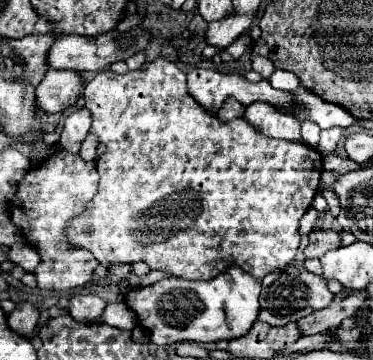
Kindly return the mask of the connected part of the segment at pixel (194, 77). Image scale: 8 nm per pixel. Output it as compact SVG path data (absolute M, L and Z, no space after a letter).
M193 69L187 75L187 85L189 85L191 97L197 99L197 103L201 103L209 113L217 113L227 97L235 97L243 105L249 105L249 103L255 103L255 101L265 101L265 103L281 109L283 113L287 113L291 117L299 117L299 113L301 113L301 109L299 109L299 105L295 101L295 95L285 93L285 91L277 91L275 87L271 87L269 81L247 83L245 77L239 77L239 75L223 75L223 73L211 71L211 69Z

